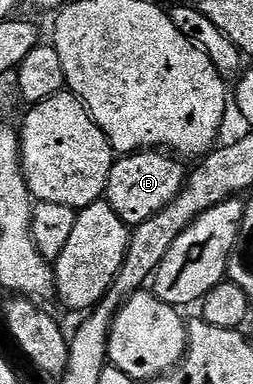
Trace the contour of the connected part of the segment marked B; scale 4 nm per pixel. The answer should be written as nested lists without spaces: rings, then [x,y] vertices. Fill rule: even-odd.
[[[141,150],[137,154],[120,157],[112,161],[105,200],[128,228],[140,226],[145,220],[157,216],[161,208],[179,195],[185,181],[182,164],[178,157],[159,150]]]

